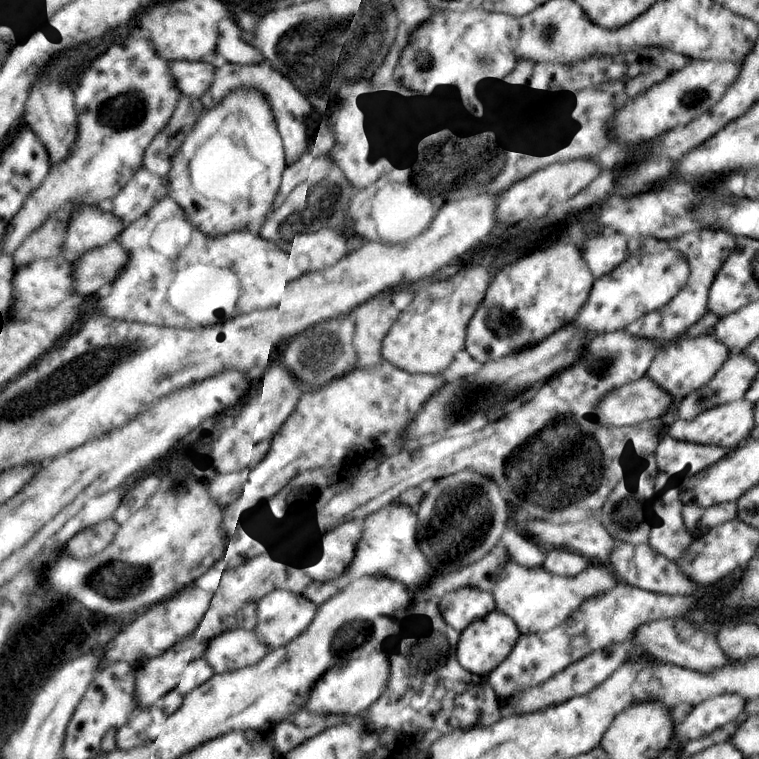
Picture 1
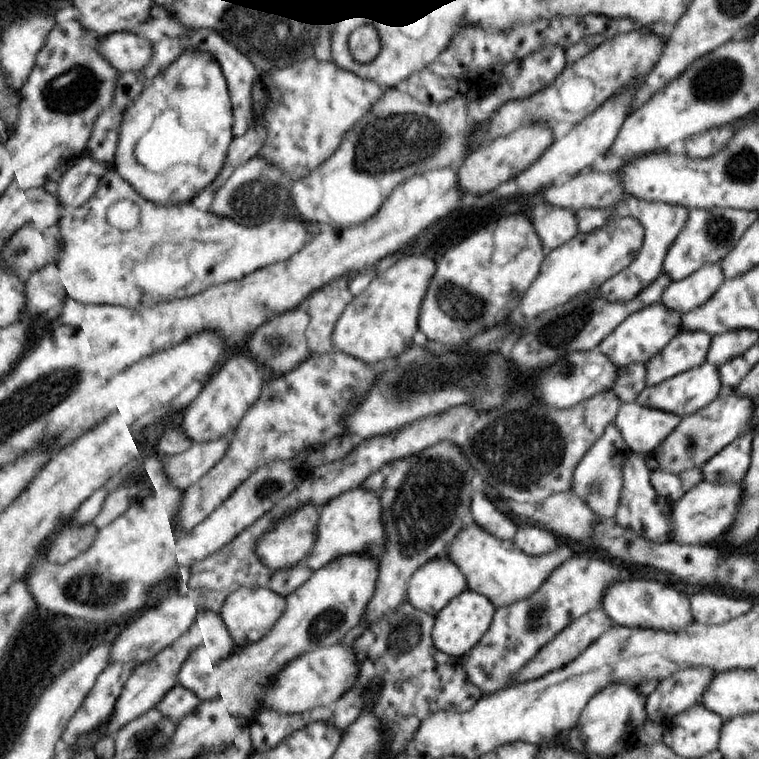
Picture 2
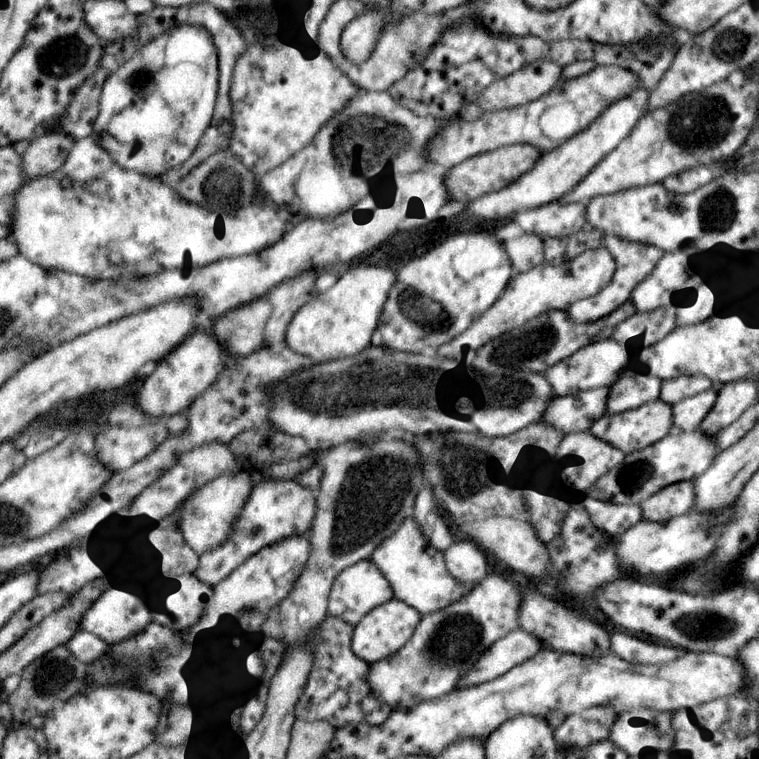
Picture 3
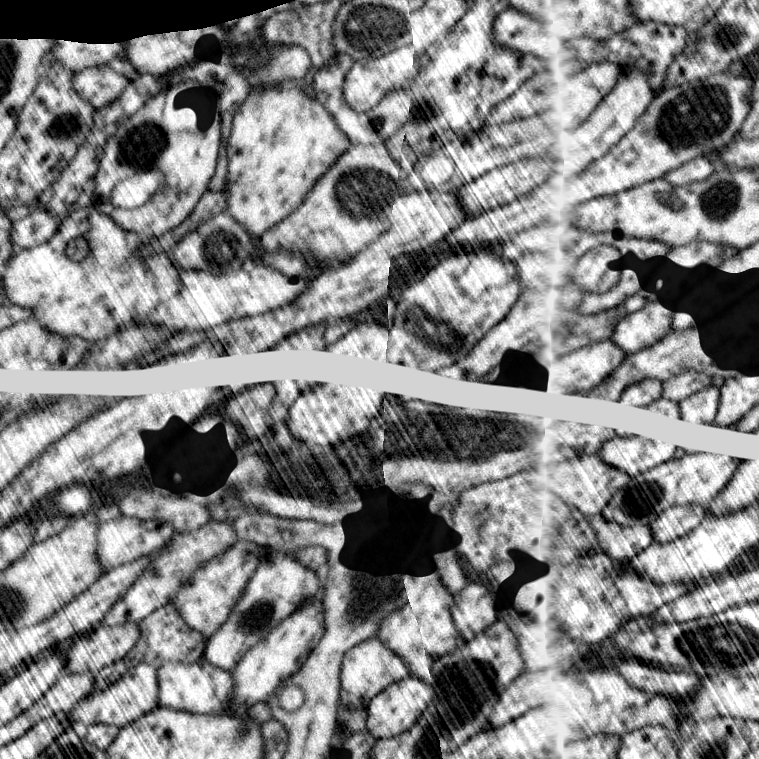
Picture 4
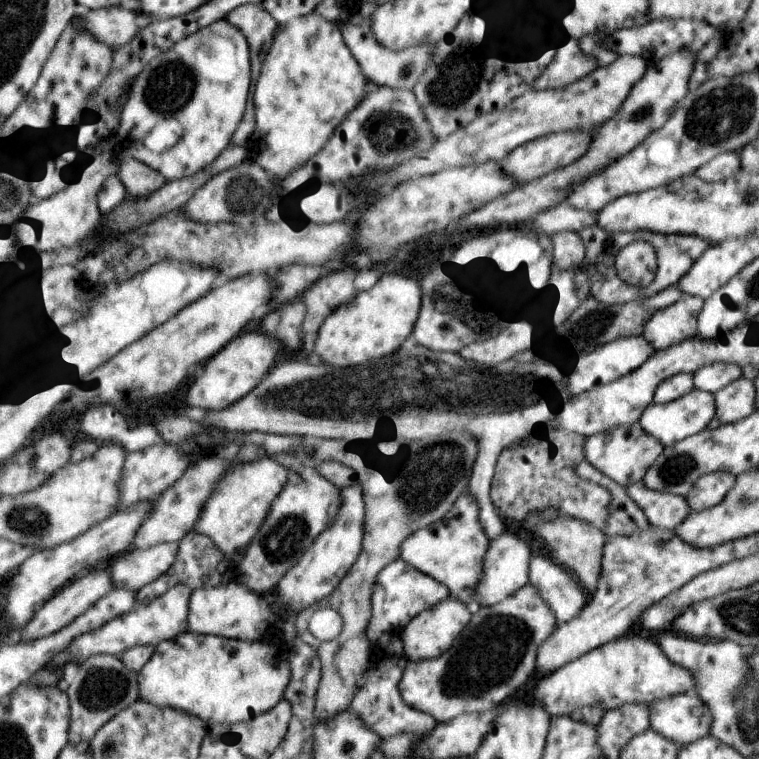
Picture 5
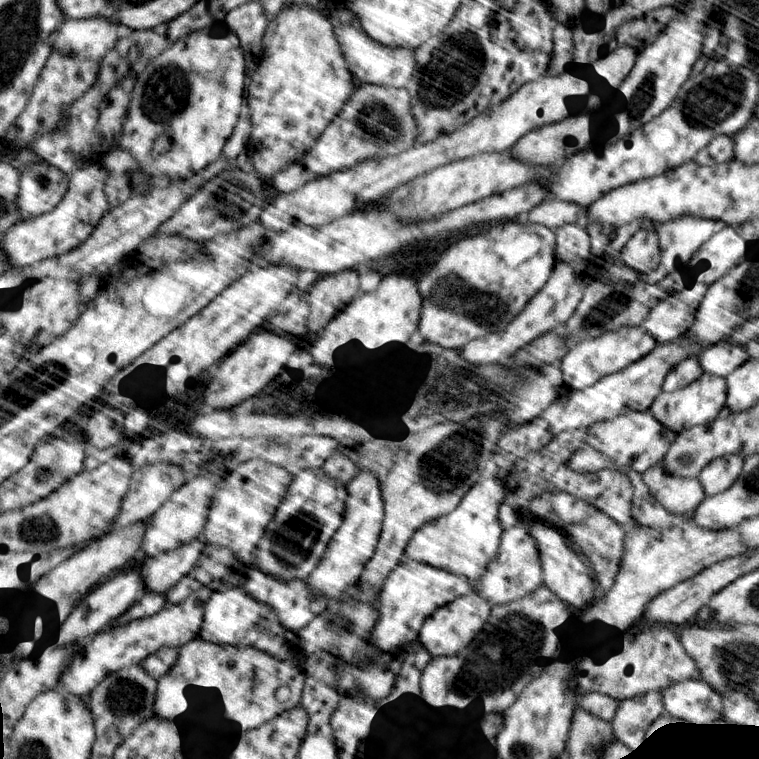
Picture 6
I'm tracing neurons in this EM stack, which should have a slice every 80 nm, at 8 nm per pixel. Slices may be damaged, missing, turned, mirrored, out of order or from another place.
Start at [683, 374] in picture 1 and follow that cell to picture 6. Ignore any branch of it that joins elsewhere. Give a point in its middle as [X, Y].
[586, 362]

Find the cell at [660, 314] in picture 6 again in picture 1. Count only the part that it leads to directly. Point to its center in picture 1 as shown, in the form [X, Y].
[738, 330]

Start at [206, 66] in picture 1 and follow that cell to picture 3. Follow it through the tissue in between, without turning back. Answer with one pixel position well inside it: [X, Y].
[112, 21]

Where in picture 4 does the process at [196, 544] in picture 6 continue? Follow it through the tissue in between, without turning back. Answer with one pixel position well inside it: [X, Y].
[92, 653]

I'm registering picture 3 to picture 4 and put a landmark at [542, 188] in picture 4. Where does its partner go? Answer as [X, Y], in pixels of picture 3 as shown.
[537, 170]

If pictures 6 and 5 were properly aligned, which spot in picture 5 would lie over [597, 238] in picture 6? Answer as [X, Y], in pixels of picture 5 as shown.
[594, 247]

